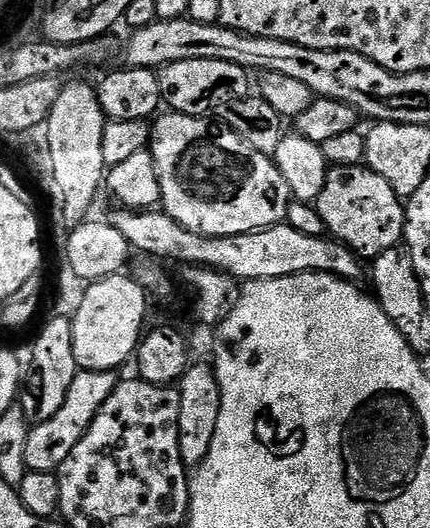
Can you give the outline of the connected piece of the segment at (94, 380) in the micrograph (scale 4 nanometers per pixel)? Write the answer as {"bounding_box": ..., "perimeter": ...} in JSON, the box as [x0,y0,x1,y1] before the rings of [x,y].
{"bounding_box":[25,370,118,472],"perimeter":[[[78,370],[59,411],[50,420],[38,423],[30,430],[25,446],[26,468],[31,471],[56,472],[57,468],[63,465],[63,461],[67,461],[67,457],[71,457],[71,449],[75,449],[75,445],[79,445],[83,433],[87,433],[91,421],[95,419],[95,413],[99,413],[103,401],[107,401],[107,397],[111,397],[118,382],[117,371]]]}

